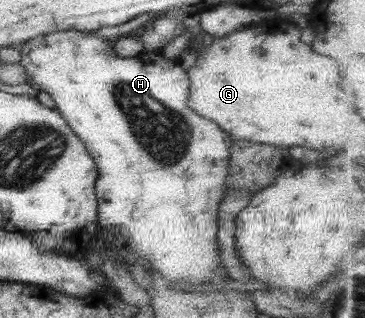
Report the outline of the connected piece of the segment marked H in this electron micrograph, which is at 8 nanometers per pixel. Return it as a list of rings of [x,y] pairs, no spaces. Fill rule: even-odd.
[[[66,29],[39,35],[30,41],[20,45],[19,53],[21,58],[19,64],[25,69],[26,82],[36,92],[47,93],[54,101],[55,111],[66,120],[68,127],[74,135],[82,141],[86,152],[94,160],[98,177],[95,179],[94,193],[97,201],[97,225],[107,231],[111,239],[111,245],[120,251],[135,251],[139,257],[145,259],[151,269],[166,281],[182,281],[188,279],[192,283],[206,284],[207,281],[217,281],[215,275],[223,268],[219,256],[219,243],[217,242],[216,215],[218,205],[225,196],[225,179],[229,172],[229,153],[232,137],[224,133],[212,120],[206,119],[195,113],[188,105],[188,77],[179,62],[165,58],[160,51],[154,51],[155,56],[151,63],[144,63],[139,55],[134,57],[118,57],[113,54],[111,41],[98,38],[93,31],[76,31]]]

